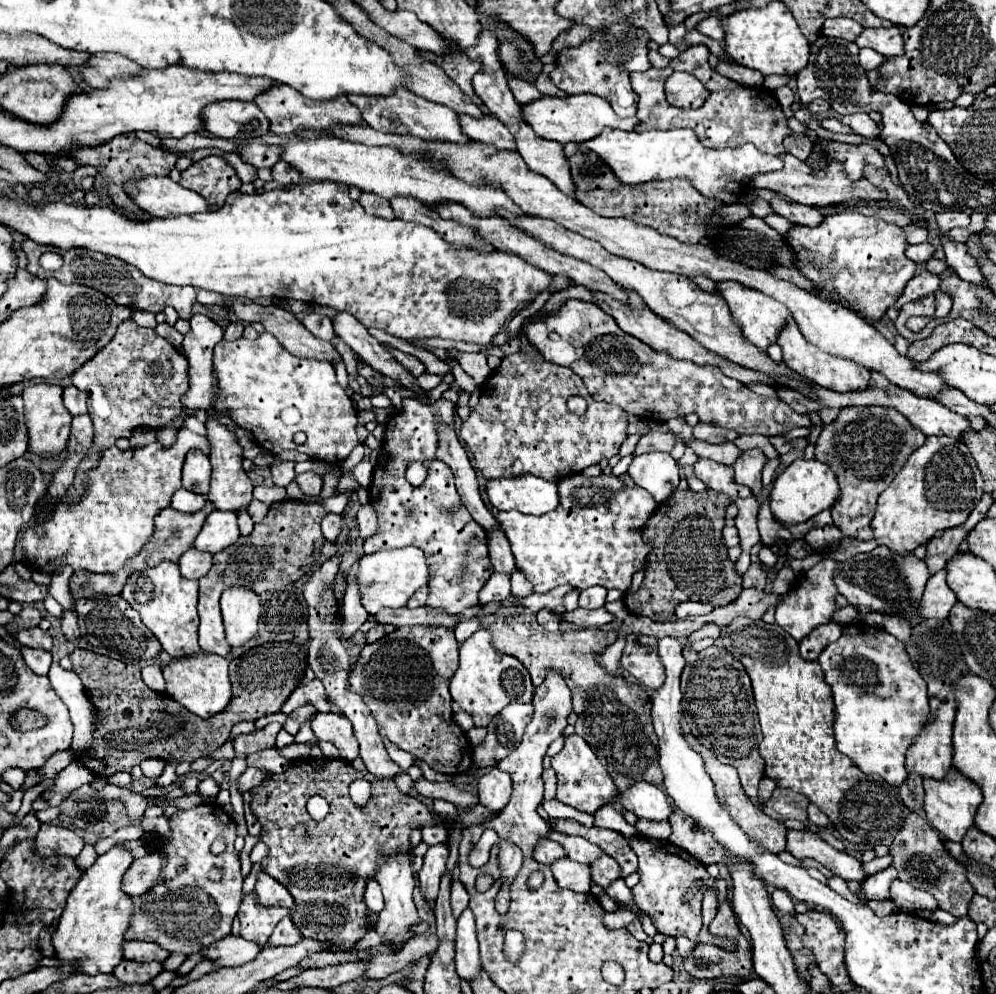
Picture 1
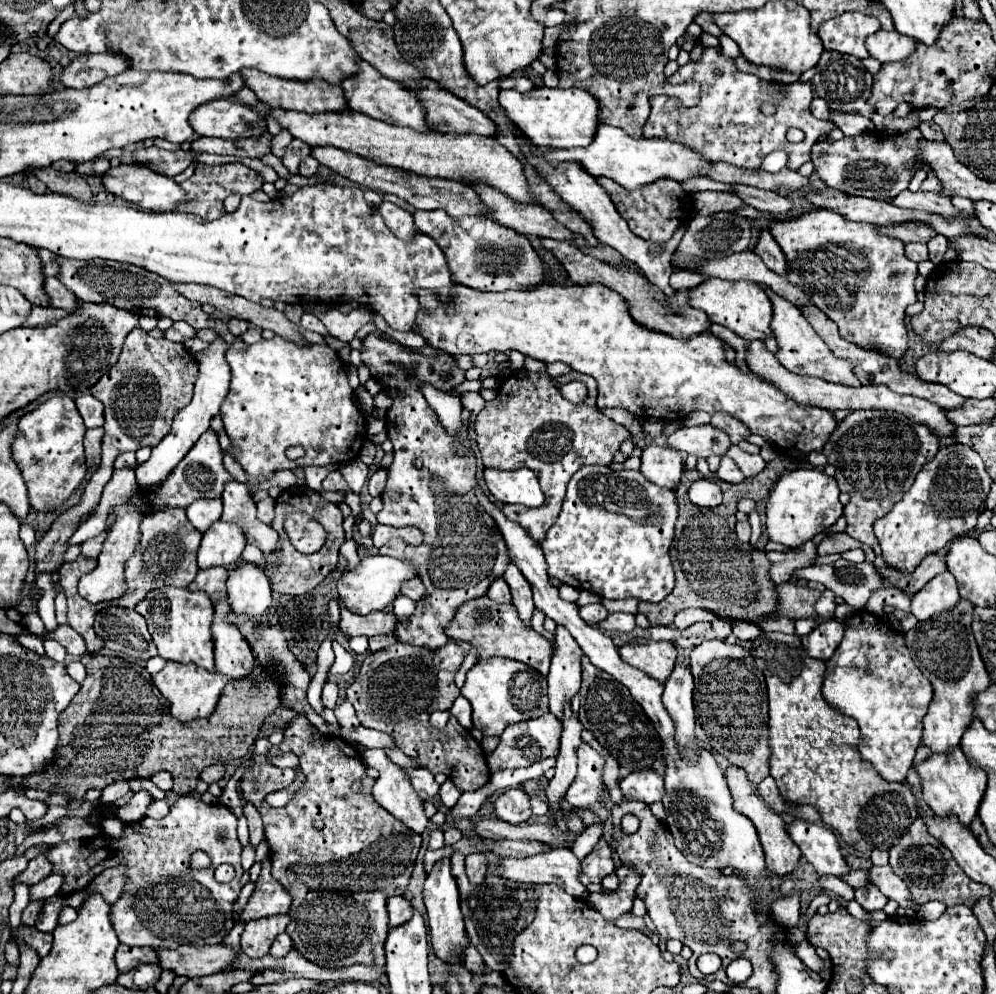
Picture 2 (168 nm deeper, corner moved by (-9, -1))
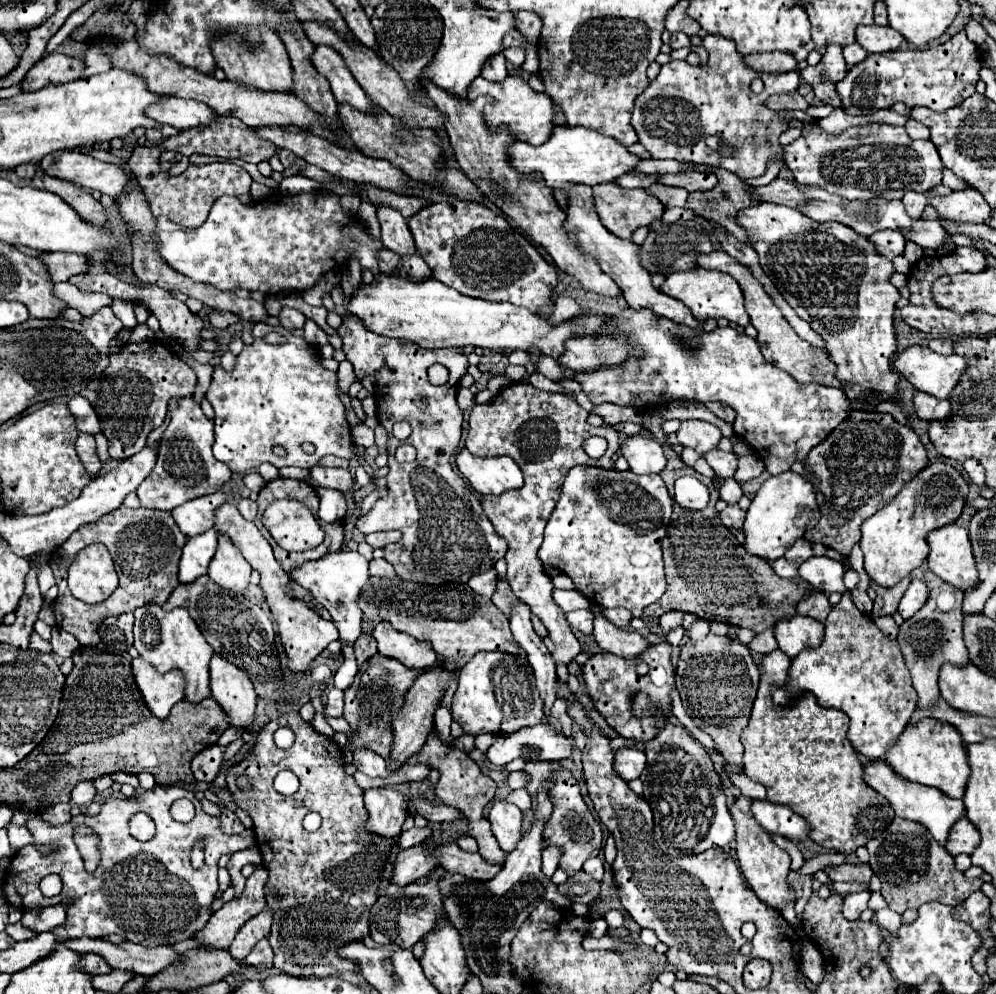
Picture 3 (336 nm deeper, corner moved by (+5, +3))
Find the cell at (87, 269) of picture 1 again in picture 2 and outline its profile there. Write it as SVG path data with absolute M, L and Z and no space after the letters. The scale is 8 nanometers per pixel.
M56 257L60 271L58 279L80 299L80 301L94 301L94 303L110 303L118 309L126 309L136 315L150 315L150 317L170 317L174 321L186 321L194 329L214 327L214 319L206 315L200 303L194 303L180 295L174 285L158 275L150 275L150 271L142 271L142 267L134 267L130 263L94 259L94 261L74 261L66 257Z

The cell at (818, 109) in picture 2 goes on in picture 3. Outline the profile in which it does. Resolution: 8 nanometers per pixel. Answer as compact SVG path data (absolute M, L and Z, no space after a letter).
M794 91L788 95L774 95L774 99L766 101L766 107L772 107L774 111L780 111L780 109L802 109L802 111L806 111L810 105L806 103L806 99L798 91Z

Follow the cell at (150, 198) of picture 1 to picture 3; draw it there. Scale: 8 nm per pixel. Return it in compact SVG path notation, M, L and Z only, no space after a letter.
M56 151L52 155L46 155L40 161L40 167L50 177L106 193L114 199L130 183L130 177L118 165L98 161L80 151Z

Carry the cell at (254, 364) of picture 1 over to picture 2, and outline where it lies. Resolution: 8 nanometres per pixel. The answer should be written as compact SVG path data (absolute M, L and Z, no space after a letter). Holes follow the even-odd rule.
M278 335L270 341L262 339L260 343L246 345L240 337L228 347L226 361L232 369L230 393L222 403L220 417L224 429L234 445L234 457L252 477L262 477L280 471L296 469L306 465L342 465L350 463L360 455L360 449L366 439L366 417L354 403L354 391L348 385L346 371L338 353L328 345L310 345L300 347ZM292 445L302 445L306 455L292 461L286 457L286 449Z

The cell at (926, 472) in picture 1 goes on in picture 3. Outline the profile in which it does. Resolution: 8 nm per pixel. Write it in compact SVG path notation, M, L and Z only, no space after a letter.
M930 463L924 471L920 471L920 475L916 475L912 481L908 481L904 485L904 491L900 491L900 495L896 495L896 499L892 499L886 507L876 511L876 515L872 515L872 519L866 519L862 523L860 549L864 553L864 571L868 573L868 577L880 587L892 587L898 581L902 581L906 575L910 575L914 569L918 569L930 551L928 543L926 543L926 535L938 527L956 523L956 519L962 513L966 495L968 495L968 483L948 463Z

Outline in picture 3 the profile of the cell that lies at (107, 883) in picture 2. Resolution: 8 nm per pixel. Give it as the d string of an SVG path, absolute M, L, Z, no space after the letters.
M54 905L48 909L40 909L40 911L24 911L22 925L26 929L32 929L34 933L44 933L62 925L64 919L66 919L66 907Z

